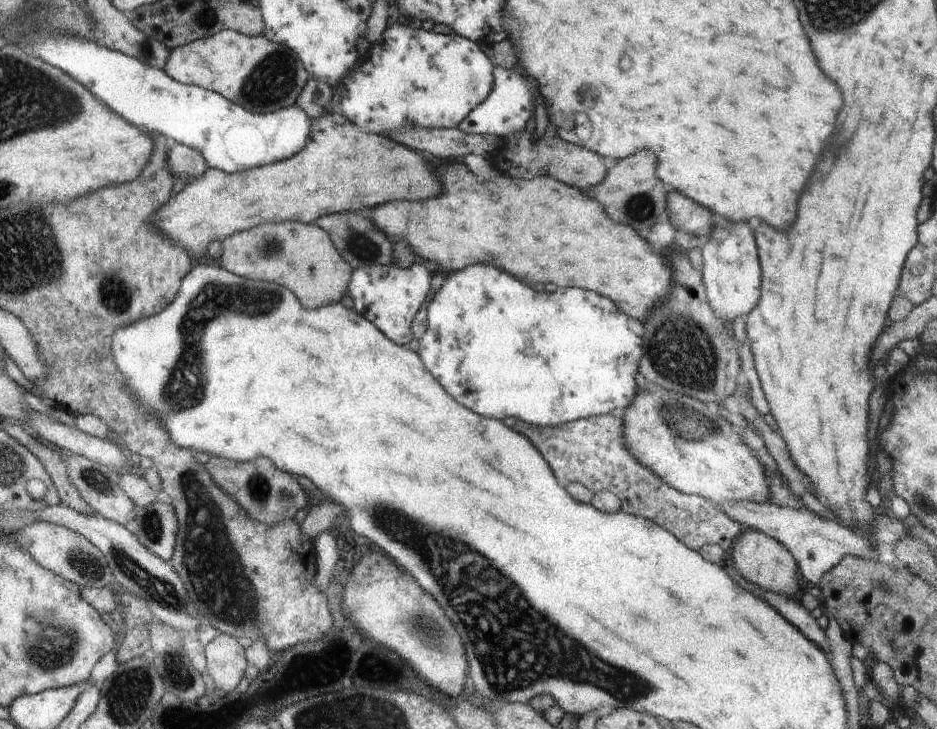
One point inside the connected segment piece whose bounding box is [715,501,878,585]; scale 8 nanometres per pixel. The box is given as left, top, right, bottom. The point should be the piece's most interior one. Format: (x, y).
(817, 544)

